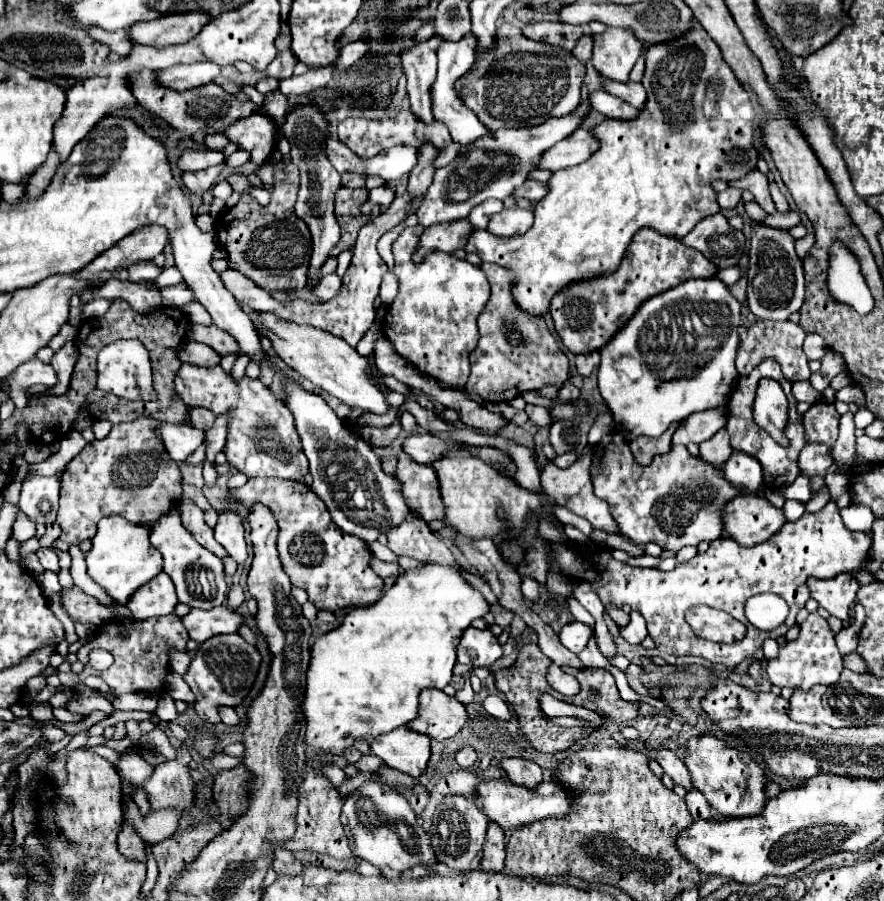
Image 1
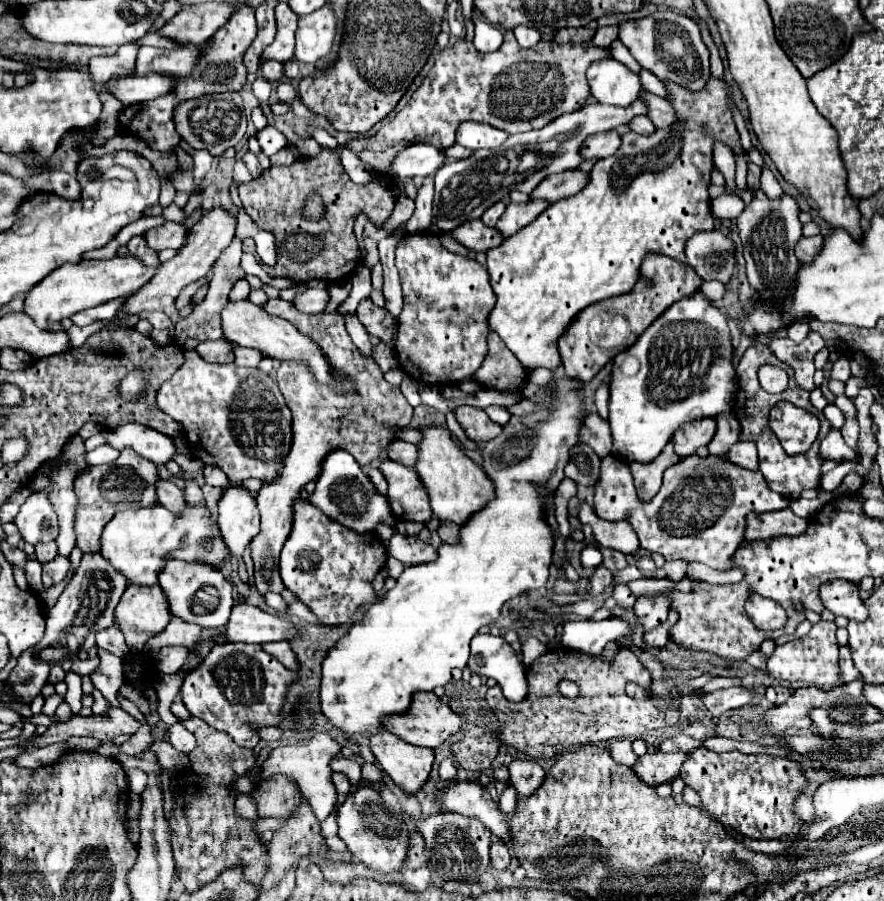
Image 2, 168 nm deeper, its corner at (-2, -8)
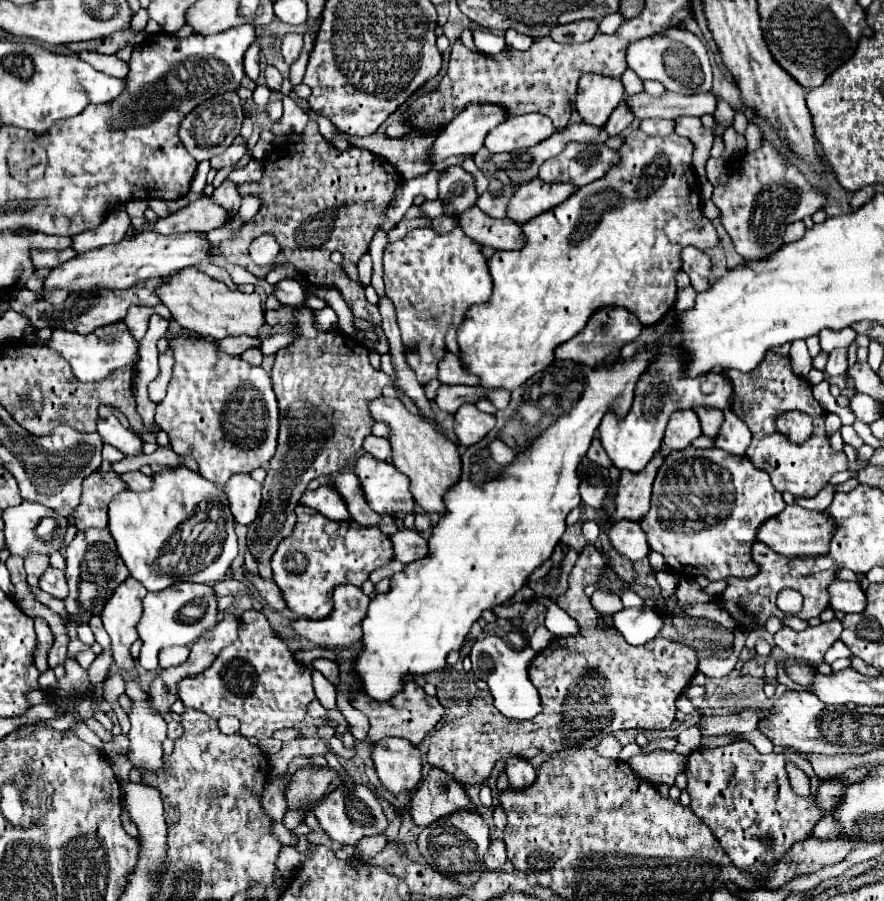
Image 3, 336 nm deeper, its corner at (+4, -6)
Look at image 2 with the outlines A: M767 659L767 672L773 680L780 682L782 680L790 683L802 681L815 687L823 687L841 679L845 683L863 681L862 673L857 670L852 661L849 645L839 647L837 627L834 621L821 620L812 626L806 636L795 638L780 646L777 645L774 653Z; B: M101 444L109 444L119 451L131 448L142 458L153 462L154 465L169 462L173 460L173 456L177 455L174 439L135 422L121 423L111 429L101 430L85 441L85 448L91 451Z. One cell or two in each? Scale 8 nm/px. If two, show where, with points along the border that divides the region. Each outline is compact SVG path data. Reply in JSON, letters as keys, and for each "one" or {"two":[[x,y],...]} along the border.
{"A":{"two":[[839,647],[837,666],[841,678]]},"B":"one"}

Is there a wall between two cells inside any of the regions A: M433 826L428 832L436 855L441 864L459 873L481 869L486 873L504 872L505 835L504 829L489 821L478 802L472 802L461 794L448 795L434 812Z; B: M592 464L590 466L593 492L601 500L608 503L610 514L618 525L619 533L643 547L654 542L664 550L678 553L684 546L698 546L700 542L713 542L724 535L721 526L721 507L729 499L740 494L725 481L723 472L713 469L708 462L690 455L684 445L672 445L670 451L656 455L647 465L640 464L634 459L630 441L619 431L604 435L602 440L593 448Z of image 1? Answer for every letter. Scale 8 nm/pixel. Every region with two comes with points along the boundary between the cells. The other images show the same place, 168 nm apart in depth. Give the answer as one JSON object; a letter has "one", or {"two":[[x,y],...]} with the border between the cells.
{"A":{"two":[[490,822],[486,826],[484,834],[479,868]]},"B":"one"}

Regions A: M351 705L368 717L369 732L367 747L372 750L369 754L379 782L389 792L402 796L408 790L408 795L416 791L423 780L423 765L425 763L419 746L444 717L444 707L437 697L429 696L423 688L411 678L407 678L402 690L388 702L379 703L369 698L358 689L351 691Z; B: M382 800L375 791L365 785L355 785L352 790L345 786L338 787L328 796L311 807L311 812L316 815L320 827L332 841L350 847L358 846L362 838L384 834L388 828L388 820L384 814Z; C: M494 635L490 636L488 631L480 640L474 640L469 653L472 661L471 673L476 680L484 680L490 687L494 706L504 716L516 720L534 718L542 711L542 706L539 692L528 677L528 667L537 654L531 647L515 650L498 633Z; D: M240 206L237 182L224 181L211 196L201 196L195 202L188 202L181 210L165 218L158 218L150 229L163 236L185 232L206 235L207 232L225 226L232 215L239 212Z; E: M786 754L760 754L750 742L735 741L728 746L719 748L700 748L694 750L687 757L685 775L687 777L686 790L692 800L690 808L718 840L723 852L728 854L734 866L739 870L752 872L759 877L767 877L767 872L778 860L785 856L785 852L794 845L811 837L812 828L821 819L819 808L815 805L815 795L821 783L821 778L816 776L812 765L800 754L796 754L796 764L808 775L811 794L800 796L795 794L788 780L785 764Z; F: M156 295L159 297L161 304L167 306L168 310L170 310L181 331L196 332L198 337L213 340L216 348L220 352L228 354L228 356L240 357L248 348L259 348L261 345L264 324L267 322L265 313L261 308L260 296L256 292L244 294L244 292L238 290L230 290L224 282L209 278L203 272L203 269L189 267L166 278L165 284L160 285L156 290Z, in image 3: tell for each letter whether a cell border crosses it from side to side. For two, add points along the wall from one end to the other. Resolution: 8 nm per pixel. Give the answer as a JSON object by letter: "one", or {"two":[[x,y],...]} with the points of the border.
{"A":{"two":[[367,744],[387,736],[399,736],[407,739],[416,747]]},"B":"one","C":"one","D":{"two":[[210,196],[216,203],[232,214]]},"E":"one","F":{"two":[[260,339],[256,336],[241,334],[215,338],[213,340]]}}

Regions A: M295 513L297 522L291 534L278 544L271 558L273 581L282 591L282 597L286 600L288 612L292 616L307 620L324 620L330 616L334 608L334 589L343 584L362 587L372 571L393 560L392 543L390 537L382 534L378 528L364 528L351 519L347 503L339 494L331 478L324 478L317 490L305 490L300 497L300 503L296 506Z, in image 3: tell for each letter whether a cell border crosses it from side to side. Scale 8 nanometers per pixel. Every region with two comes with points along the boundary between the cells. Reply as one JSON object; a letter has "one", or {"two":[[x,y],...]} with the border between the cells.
{"A":{"two":[[300,503],[319,511],[329,519],[350,519]]}}

